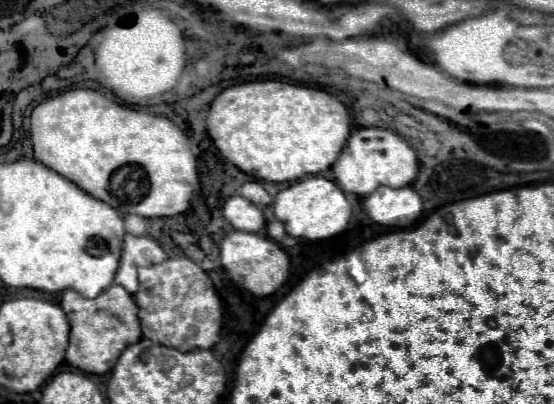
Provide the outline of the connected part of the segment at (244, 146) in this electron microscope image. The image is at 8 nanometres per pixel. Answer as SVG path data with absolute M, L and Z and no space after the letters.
M269 78L219 93L207 115L207 133L221 155L261 181L291 183L329 169L349 137L349 111L321 88Z

